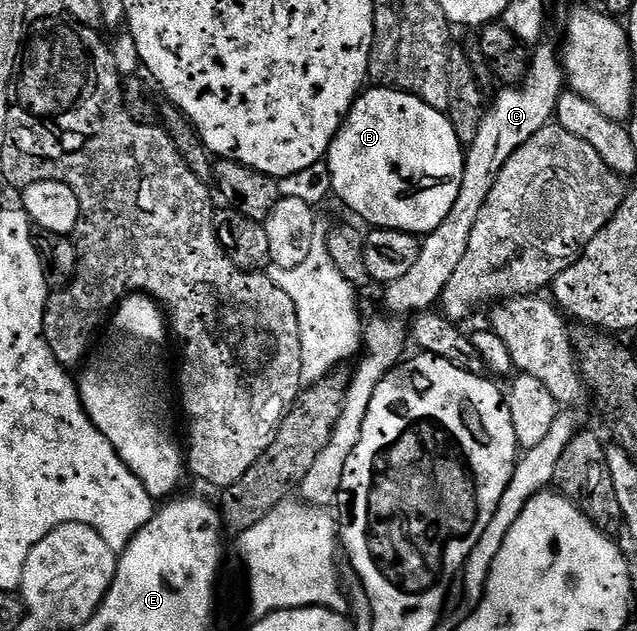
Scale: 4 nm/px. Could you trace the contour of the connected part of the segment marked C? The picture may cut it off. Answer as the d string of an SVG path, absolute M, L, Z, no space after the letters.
M540 43L530 53L526 78L514 86L500 87L495 101L492 104L490 101L483 113L481 126L477 126L477 138L466 145L461 190L457 194L457 202L453 202L453 210L445 214L445 222L441 222L437 230L422 237L416 264L401 278L397 278L397 282L386 285L387 308L395 316L375 316L364 323L359 365L355 373L350 373L335 429L321 454L317 454L317 462L313 462L309 474L305 474L305 478L297 485L298 495L306 503L326 509L338 501L345 462L349 462L349 454L353 454L357 442L361 442L361 426L365 426L369 402L373 402L373 394L380 382L404 359L403 351L409 345L408 321L403 321L399 316L410 317L414 313L434 309L440 303L449 278L453 278L453 270L457 270L457 265L465 255L469 234L473 234L473 222L477 222L477 214L481 214L481 206L485 206L485 198L489 198L489 190L493 190L493 182L497 182L501 166L505 166L505 162L509 162L514 152L525 146L525 142L529 142L537 130L552 123L557 102L565 91L565 64L560 53L558 56L554 46L547 43Z

